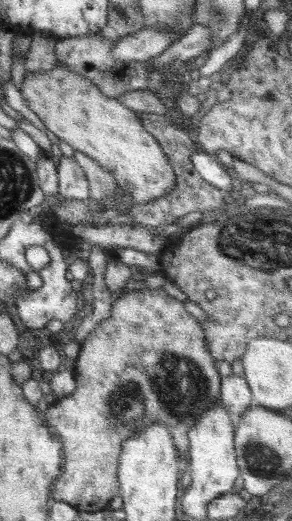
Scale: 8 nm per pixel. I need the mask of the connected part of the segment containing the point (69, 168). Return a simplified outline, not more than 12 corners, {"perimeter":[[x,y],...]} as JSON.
{"perimeter":[[62,156],[57,175],[66,200],[87,200],[89,182],[72,158]]}

